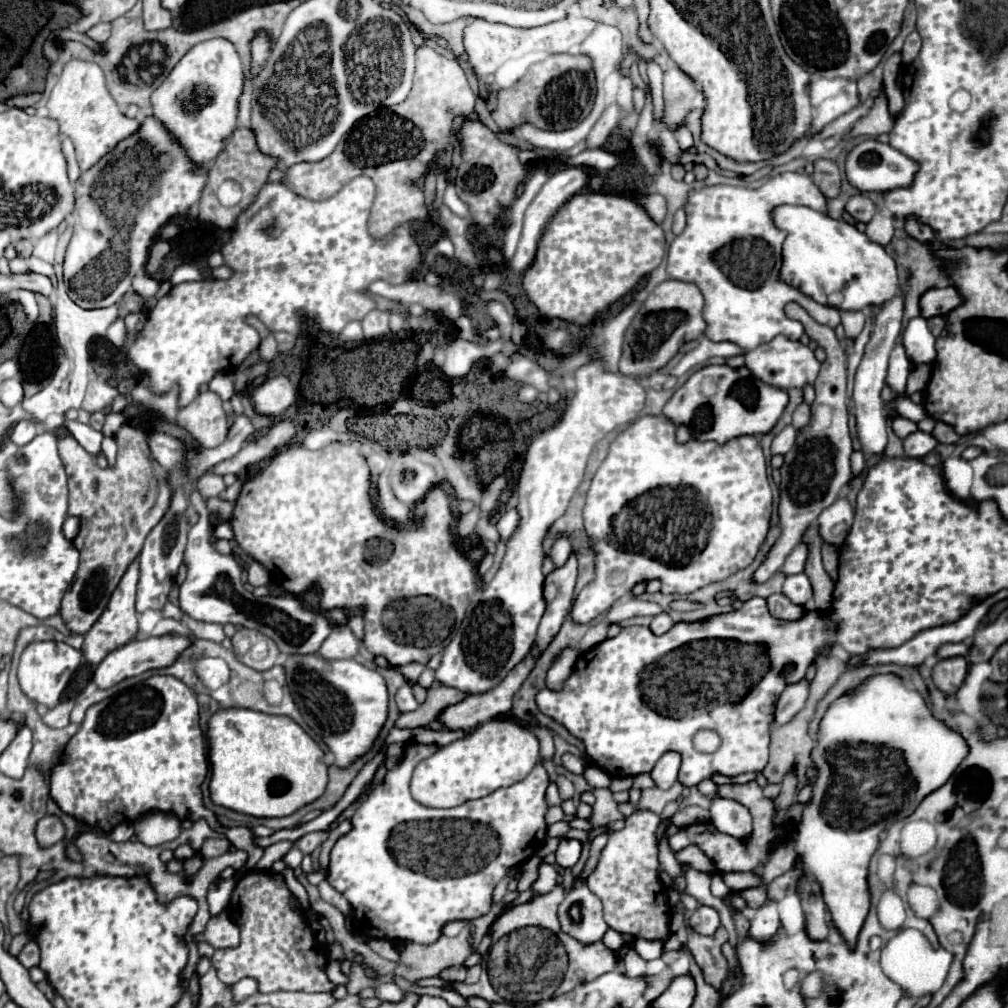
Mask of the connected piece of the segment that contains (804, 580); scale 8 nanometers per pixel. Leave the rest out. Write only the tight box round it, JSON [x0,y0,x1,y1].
[784,572,812,606]

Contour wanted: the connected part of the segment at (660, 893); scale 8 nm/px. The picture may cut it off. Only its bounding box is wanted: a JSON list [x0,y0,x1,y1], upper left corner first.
[588,803,684,952]

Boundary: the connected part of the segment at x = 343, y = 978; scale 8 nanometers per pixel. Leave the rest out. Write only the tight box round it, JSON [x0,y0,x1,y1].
[326,960,350,985]

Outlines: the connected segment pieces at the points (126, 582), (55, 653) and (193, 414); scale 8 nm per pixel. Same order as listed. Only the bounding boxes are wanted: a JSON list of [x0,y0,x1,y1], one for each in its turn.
[[82,562,138,664],[18,642,82,708],[176,390,228,448]]

